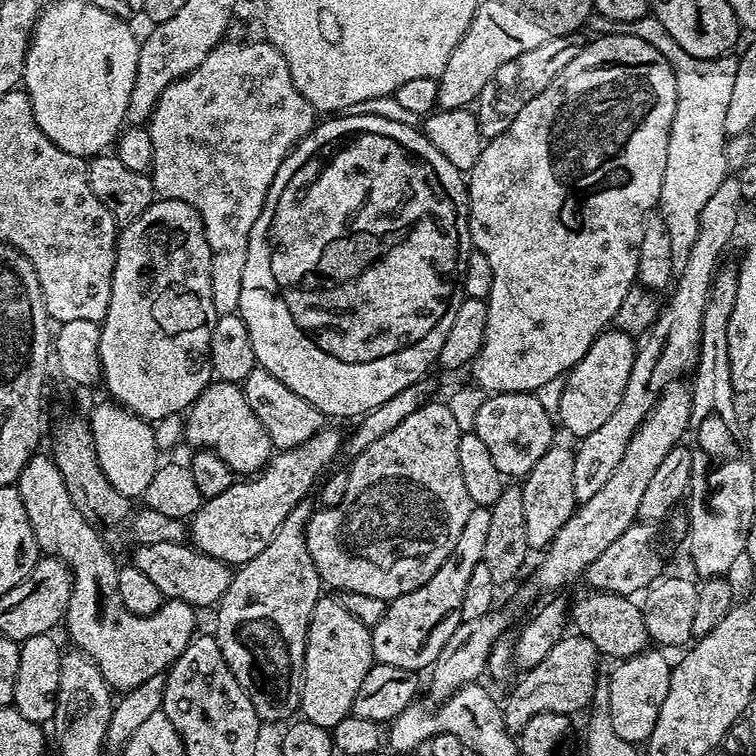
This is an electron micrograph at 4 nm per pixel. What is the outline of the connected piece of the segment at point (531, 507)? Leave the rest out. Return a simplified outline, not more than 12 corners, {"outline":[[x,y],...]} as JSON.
{"outline":[[573,449],[523,477],[529,549],[547,549],[578,507]]}

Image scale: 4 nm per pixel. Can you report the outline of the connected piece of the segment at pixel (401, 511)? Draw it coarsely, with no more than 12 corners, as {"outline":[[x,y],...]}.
{"outline":[[447,403],[355,456],[304,528],[327,587],[391,602],[474,507]]}

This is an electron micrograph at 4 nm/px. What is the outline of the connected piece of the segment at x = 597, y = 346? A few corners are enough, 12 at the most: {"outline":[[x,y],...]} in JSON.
{"outline":[[605,330],[563,377],[573,438],[614,414],[638,344]]}

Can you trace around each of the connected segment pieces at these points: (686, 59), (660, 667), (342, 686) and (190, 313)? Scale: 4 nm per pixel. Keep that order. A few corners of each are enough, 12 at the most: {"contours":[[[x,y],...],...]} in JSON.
{"contours":[[[654,15],[613,36],[650,42],[678,98],[658,213],[683,268],[706,201],[730,175],[736,60],[686,54]],[[660,650],[619,661],[606,681],[614,734],[654,734],[673,665]],[[321,598],[308,627],[299,715],[352,715],[370,629]],[[156,198],[119,233],[102,382],[149,422],[210,383],[204,223]]]}

